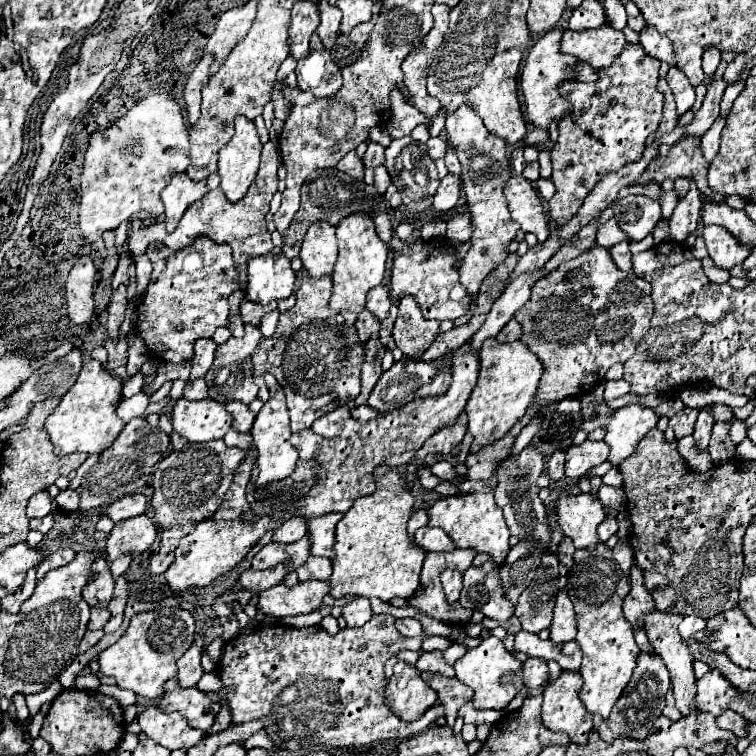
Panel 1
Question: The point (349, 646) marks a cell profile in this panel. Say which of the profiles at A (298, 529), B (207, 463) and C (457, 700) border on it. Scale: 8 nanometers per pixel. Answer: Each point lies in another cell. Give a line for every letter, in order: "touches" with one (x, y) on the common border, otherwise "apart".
A: apart
B: apart
C: touches (442, 707)

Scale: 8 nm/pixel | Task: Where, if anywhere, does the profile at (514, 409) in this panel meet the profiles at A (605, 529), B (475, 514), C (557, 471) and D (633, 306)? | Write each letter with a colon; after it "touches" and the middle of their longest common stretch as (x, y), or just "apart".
A: apart
B: apart
C: apart
D: touches (530, 402)

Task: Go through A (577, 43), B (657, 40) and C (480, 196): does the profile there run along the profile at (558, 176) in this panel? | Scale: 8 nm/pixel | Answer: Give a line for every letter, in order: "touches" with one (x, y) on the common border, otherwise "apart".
A: touches (614, 58)
B: touches (648, 54)
C: apart

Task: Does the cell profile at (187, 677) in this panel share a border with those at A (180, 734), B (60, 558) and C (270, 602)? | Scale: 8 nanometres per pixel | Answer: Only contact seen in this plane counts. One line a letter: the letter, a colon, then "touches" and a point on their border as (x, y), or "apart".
A: apart
B: apart
C: apart

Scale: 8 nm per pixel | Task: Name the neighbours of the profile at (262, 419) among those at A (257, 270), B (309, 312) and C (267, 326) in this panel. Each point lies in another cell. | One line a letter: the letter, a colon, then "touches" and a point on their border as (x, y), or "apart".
A: apart
B: touches (285, 400)
C: apart

